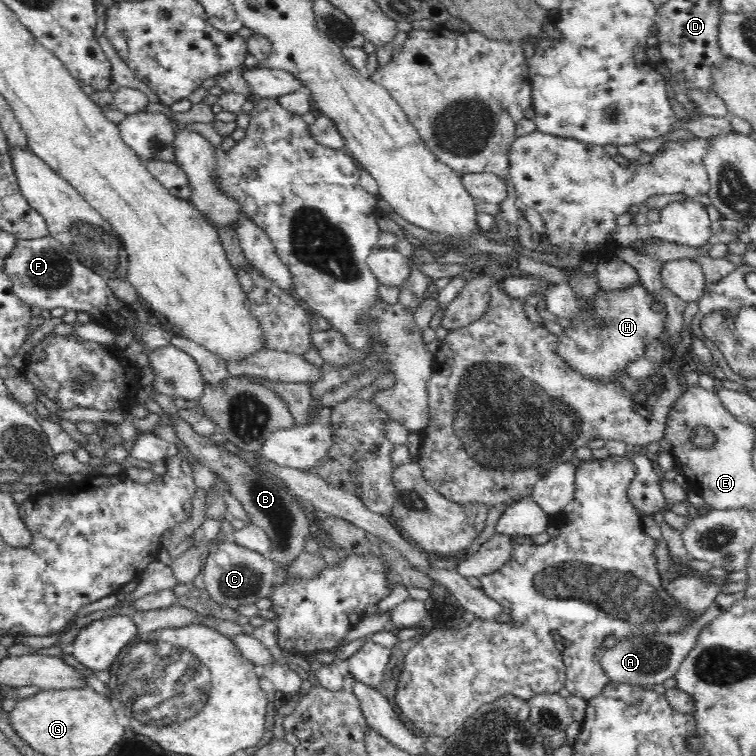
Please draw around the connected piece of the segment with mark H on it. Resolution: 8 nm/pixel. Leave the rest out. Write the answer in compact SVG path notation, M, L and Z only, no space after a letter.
M639 282L615 293L598 290L593 302L593 313L587 311L582 302L579 315L572 320L576 328L566 330L566 334L559 338L557 351L574 370L600 380L617 380L618 370L624 370L626 362L642 356L646 344L661 338L665 328L665 322L662 321L667 318L666 311L660 311L658 303Z

